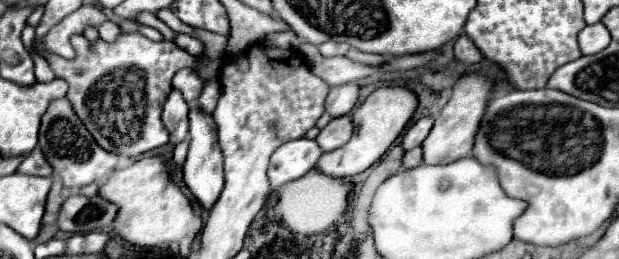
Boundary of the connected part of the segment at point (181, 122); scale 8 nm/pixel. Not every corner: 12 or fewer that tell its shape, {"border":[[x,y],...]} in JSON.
{"border":[[180,90],[166,96],[162,122],[174,146],[188,134],[188,104]]}

